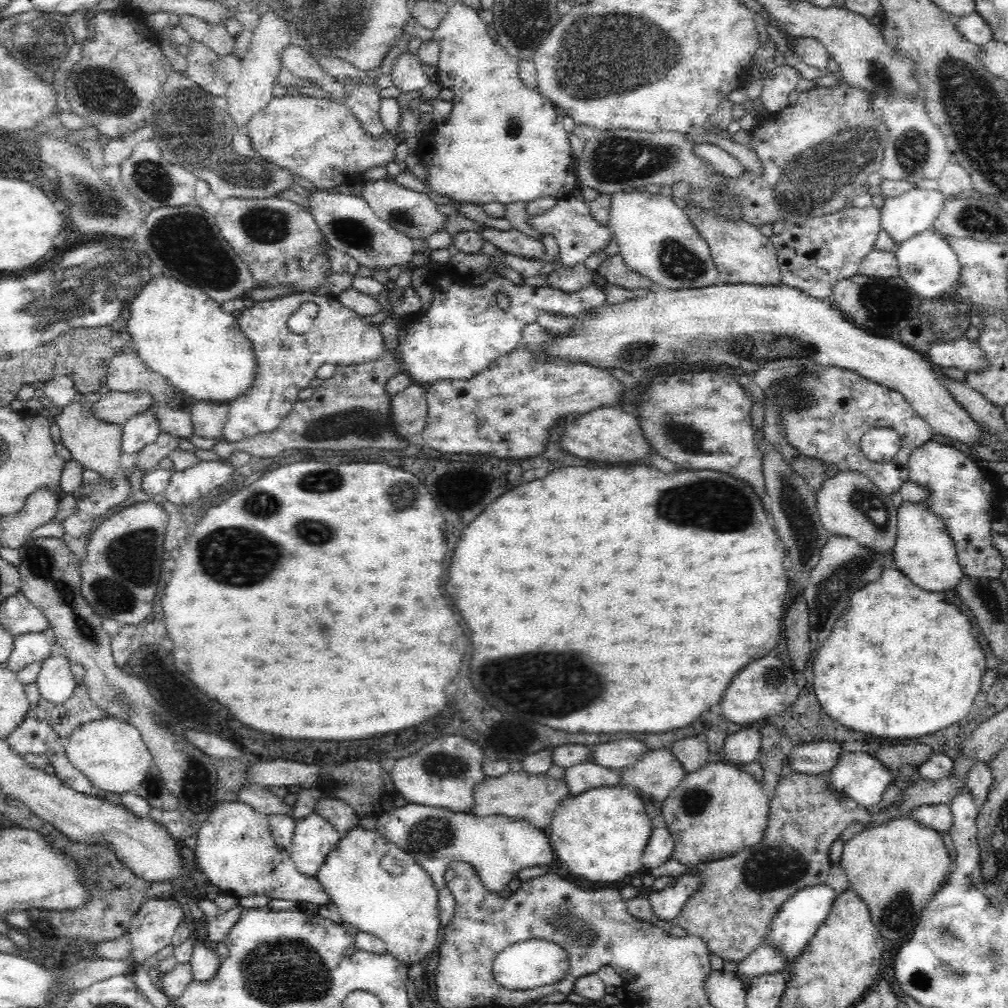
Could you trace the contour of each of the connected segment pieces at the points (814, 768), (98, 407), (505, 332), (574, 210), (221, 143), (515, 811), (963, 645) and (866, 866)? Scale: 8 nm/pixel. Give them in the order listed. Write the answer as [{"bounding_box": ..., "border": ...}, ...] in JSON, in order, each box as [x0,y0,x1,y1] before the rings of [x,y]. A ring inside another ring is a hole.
[{"bounding_box":[786,741,840,775],"border":[[[822,741],[790,746],[786,763],[793,774],[822,775],[831,770],[840,758],[840,743]]]},{"bounding_box":[90,390,152,426],"border":[[[110,390],[101,395],[100,400],[90,403],[90,410],[105,423],[122,426],[132,415],[146,410],[146,406],[152,402],[152,395],[148,391],[125,393]]]},{"bounding_box":[398,267,606,386],"border":[[[449,267],[427,268],[426,281],[434,289],[428,310],[398,324],[398,352],[402,372],[411,378],[412,384],[427,386],[440,379],[466,381],[486,370],[493,362],[518,348],[527,325],[538,323],[542,312],[564,317],[582,314],[586,310],[599,309],[606,304],[604,286],[588,285],[584,290],[566,294],[552,287],[532,287],[516,284],[499,273],[483,283],[475,284],[474,277],[452,273]],[[497,292],[512,296],[508,310],[501,310],[496,302]]]},{"bounding_box":[525,196,610,264],"border":[[[570,196],[568,199],[557,199],[552,208],[541,215],[526,215],[525,222],[528,227],[540,233],[540,236],[552,235],[559,244],[559,260],[563,264],[578,264],[584,262],[591,254],[602,251],[610,240],[608,226],[596,223],[590,214],[586,201]]]},{"bounding_box":[153,71,294,200],"border":[[[174,71],[169,74],[167,81],[160,92],[156,102],[153,104],[153,140],[158,143],[163,157],[178,167],[188,169],[197,179],[208,183],[211,192],[217,195],[220,200],[227,198],[270,198],[278,197],[278,193],[286,190],[294,184],[293,174],[285,168],[280,168],[264,157],[240,155],[232,148],[232,137],[236,128],[230,113],[227,111],[227,98],[213,96],[202,87],[198,87],[183,72]]]},{"bounding_box":[468,772,570,829],"border":[[[506,772],[498,777],[488,777],[474,789],[473,804],[468,814],[476,818],[482,816],[504,815],[510,819],[527,820],[536,829],[546,828],[559,806],[560,802],[570,797],[567,784],[560,780],[553,780],[542,774],[541,776],[527,775],[527,772]]]},{"bounding_box":[814,568,987,738],"border":[[[897,568],[884,569],[877,581],[872,581],[852,593],[848,608],[836,620],[832,634],[826,638],[824,646],[820,646],[820,650],[816,654],[816,660],[814,660],[814,692],[818,696],[818,702],[824,708],[824,712],[830,718],[838,720],[842,726],[846,726],[850,730],[864,732],[864,734],[874,734],[878,738],[916,738],[916,736],[934,734],[934,732],[942,730],[950,724],[956,724],[970,714],[977,694],[981,693],[980,684],[987,671],[987,660],[985,660],[983,648],[977,637],[973,635],[972,628],[970,619],[960,611],[960,607],[946,602],[944,594],[928,594],[926,590],[920,590],[918,586],[914,586],[913,582]]]},{"bounding_box":[839,818,953,940],"border":[[[910,818],[894,820],[886,826],[870,826],[870,830],[854,836],[850,842],[844,844],[844,853],[839,864],[845,870],[849,888],[867,904],[872,923],[883,938],[890,940],[904,938],[916,928],[924,908],[946,882],[953,867],[946,835]]]}]

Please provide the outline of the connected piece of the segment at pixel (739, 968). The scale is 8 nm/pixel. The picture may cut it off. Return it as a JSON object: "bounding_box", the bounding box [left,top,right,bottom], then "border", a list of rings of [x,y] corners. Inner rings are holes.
{"bounding_box":[736,944,784,980],"border":[[[761,944],[752,950],[746,958],[736,962],[736,976],[740,980],[749,980],[758,978],[762,975],[781,972],[784,970],[784,954],[780,950],[770,947],[770,945]]]}

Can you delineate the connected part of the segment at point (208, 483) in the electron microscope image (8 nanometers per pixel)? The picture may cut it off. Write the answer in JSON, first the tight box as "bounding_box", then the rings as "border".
{"bounding_box":[164,449,234,505],"border":[[[179,449],[169,454],[175,469],[171,473],[164,496],[172,505],[197,505],[204,494],[212,494],[228,482],[234,471],[228,461],[216,458],[201,460],[195,453]]]}

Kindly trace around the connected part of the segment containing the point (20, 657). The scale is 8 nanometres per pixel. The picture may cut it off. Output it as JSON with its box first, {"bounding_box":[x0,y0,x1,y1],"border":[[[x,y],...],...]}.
{"bounding_box":[6,632,57,672],"border":[[[46,632],[17,635],[6,665],[12,672],[18,672],[32,662],[45,661],[53,654],[51,650],[53,646],[57,646],[57,640],[55,636]]]}

